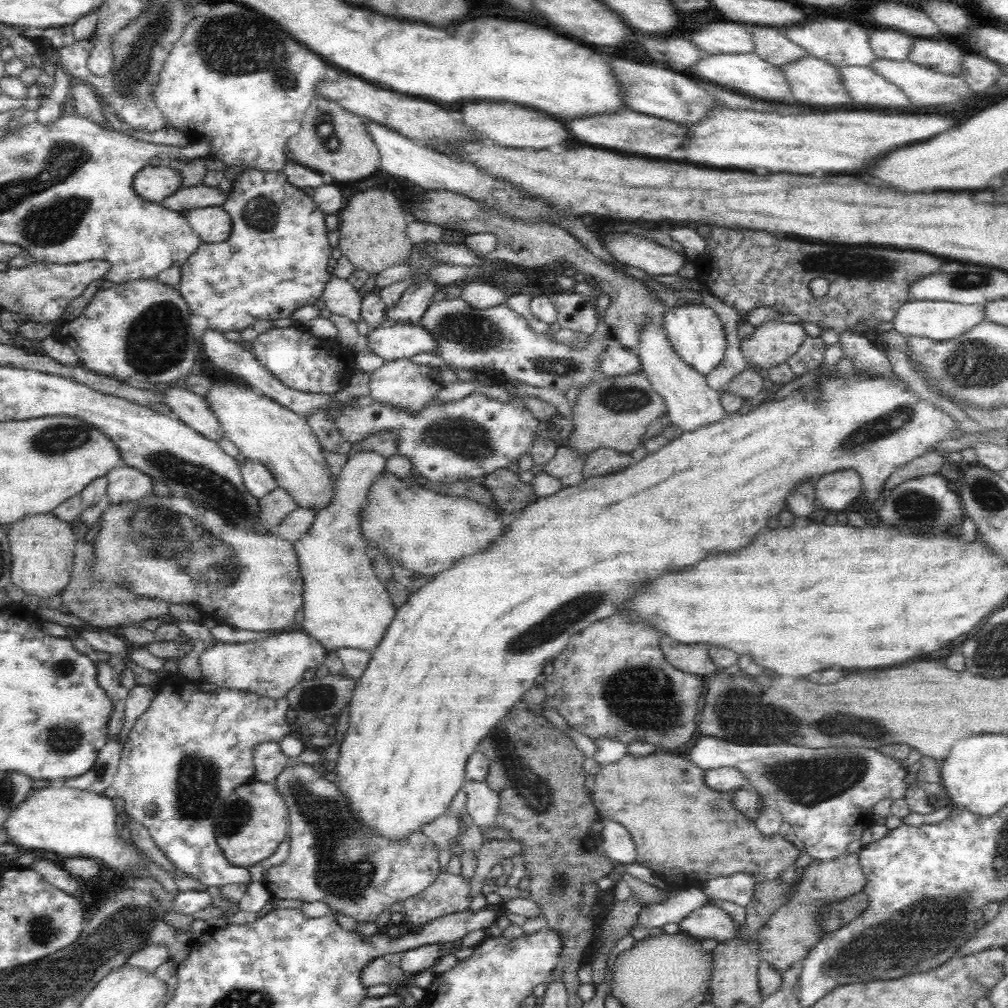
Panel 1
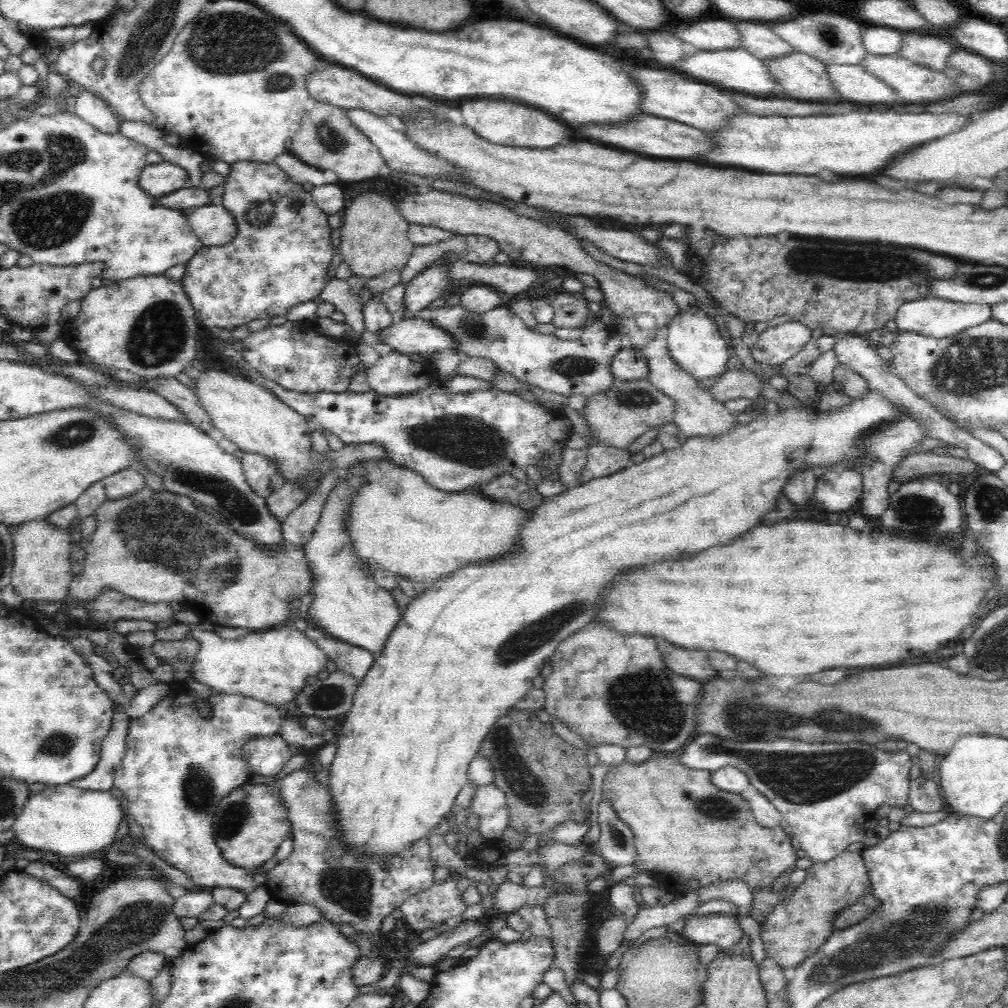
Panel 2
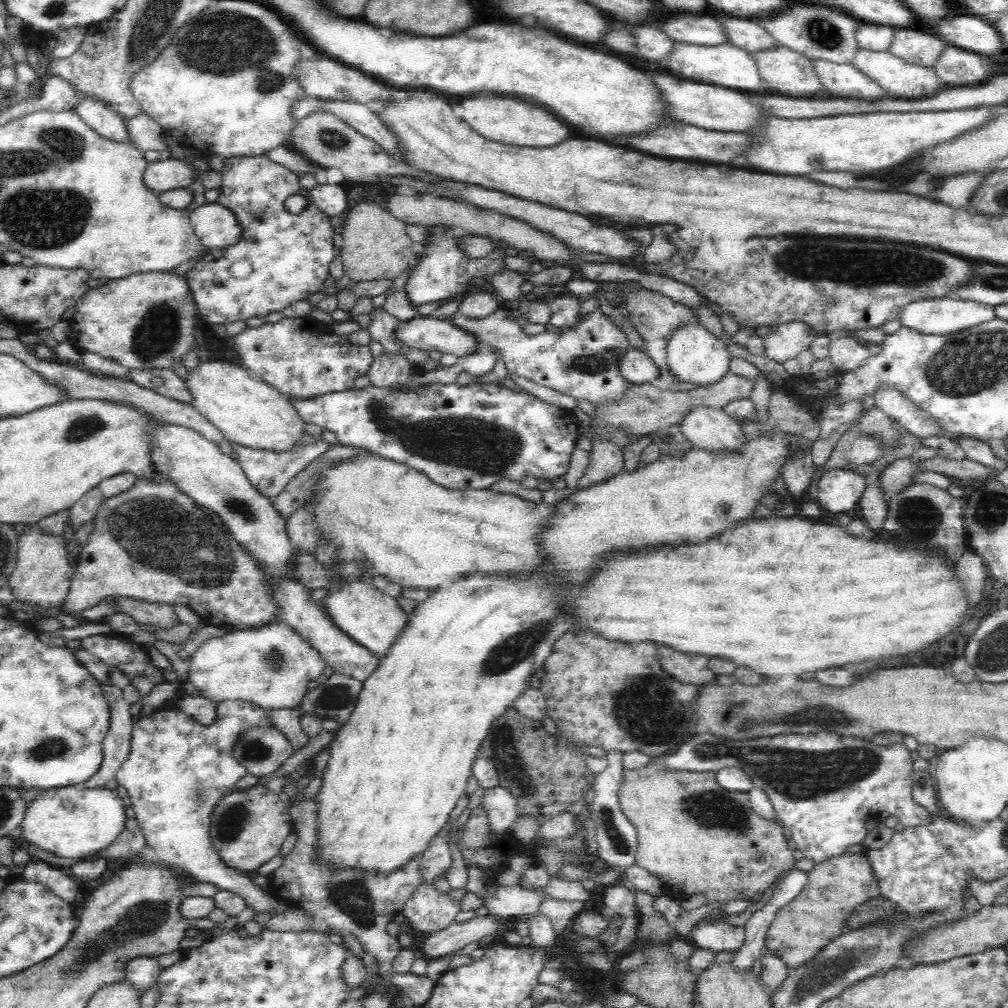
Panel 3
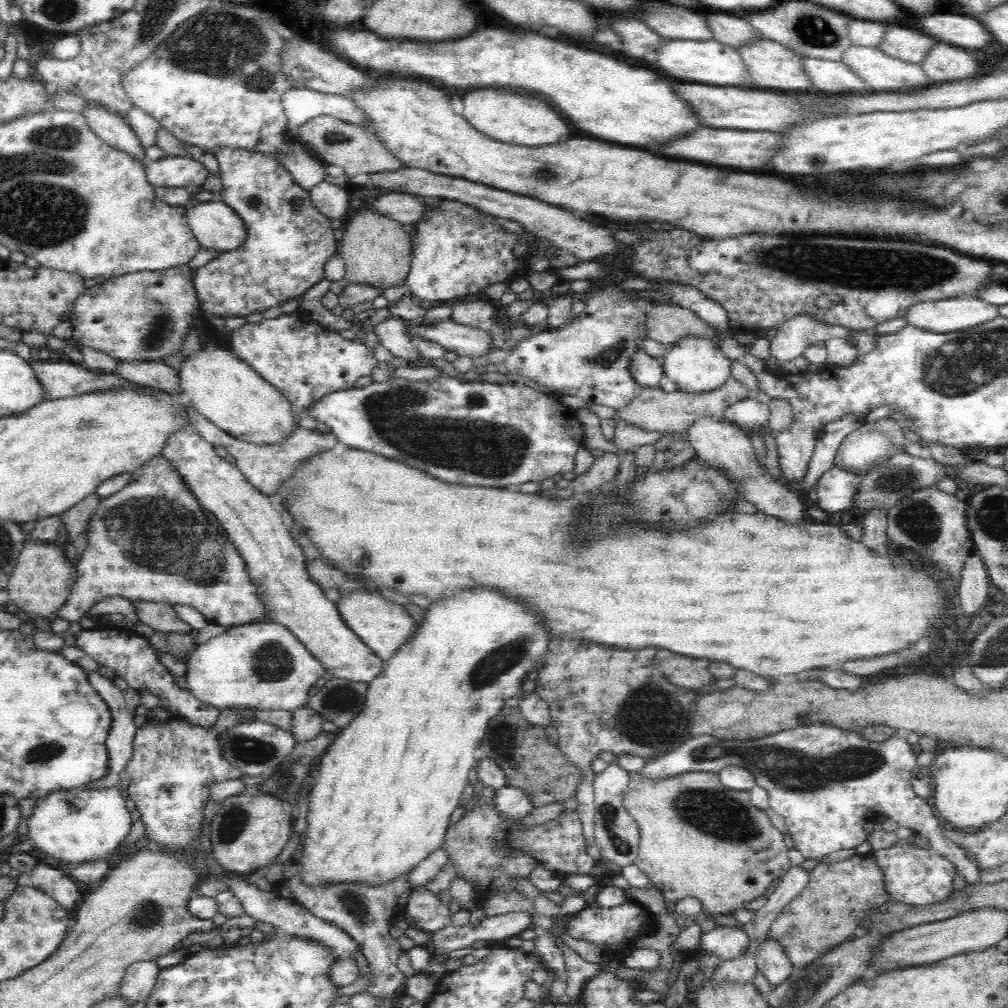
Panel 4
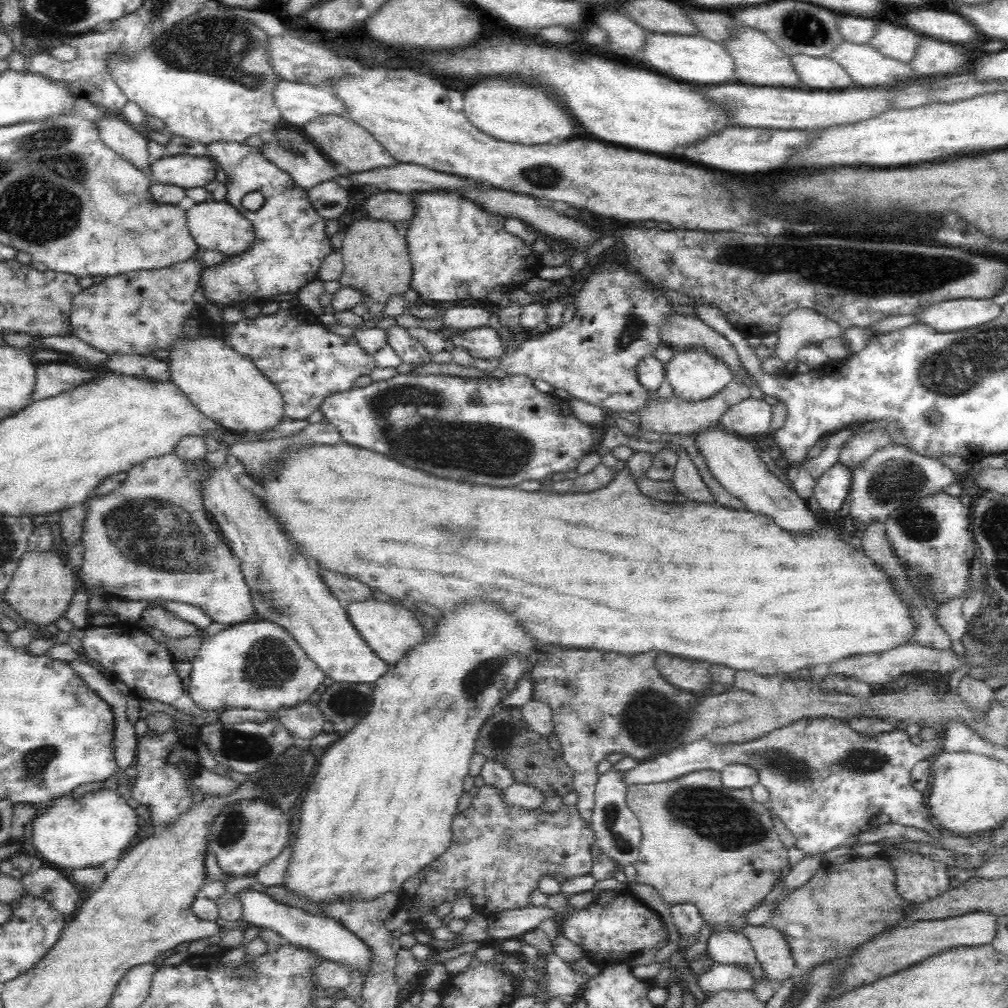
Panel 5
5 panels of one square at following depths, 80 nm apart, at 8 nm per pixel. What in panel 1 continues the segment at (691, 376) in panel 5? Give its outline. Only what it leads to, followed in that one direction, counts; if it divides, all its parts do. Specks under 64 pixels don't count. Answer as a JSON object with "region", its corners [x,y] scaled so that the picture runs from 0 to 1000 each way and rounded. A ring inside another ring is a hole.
{"region":[[[686,301],[668,305],[660,311],[657,321],[661,325],[660,330],[667,346],[688,369],[700,374],[714,364],[721,346],[720,332],[716,318],[704,305]]]}

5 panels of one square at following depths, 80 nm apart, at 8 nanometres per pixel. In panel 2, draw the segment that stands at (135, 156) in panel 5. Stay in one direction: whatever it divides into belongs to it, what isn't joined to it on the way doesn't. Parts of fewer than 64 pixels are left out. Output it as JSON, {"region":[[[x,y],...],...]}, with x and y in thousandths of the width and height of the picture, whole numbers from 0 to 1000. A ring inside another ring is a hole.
{"region":[[[81,89],[79,93],[72,98],[70,108],[83,121],[91,124],[93,128],[102,132],[119,132],[119,117],[113,113],[107,104],[93,95],[89,90]]]}

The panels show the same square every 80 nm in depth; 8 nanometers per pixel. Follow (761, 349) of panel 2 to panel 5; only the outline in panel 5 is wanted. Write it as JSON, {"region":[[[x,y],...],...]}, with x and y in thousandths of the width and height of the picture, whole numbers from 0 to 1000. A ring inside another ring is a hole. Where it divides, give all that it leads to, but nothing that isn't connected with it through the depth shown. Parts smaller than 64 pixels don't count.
{"region":[[[790,306],[780,312],[771,327],[768,351],[780,362],[788,356],[792,345],[809,342],[819,335],[836,334],[836,325],[826,317],[804,306]]]}

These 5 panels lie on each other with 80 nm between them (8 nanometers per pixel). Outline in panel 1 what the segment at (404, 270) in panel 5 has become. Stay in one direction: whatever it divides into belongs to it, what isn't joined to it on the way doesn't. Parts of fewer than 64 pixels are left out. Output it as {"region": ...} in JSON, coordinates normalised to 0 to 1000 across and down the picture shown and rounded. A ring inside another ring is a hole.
{"region":[[[369,187],[351,192],[336,212],[336,250],[351,263],[353,269],[362,270],[367,275],[389,264],[403,262],[410,247],[403,230],[406,220],[404,212],[387,188]]]}

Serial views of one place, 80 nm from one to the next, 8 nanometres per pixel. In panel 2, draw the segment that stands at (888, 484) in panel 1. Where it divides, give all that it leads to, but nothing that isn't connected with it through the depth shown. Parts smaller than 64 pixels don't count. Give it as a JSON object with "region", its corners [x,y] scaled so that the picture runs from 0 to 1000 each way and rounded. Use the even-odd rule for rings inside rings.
{"region":[[[918,448],[897,453],[886,468],[886,477],[897,477],[903,472],[923,470],[952,470],[956,472],[968,470],[968,472],[972,472],[977,468],[976,465],[964,458],[960,453],[947,455],[942,451],[933,452]]]}

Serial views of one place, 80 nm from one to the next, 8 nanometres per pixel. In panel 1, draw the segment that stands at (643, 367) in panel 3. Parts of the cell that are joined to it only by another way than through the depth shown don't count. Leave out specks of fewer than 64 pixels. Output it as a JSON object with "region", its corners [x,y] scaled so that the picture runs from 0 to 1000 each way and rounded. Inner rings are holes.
{"region":[[[615,341],[603,343],[594,359],[597,370],[603,374],[617,375],[639,369],[633,350]]]}

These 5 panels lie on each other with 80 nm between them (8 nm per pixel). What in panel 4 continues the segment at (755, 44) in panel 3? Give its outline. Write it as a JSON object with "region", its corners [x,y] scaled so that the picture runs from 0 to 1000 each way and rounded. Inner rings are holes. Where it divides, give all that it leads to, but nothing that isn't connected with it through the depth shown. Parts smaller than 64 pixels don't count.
{"region":[[[704,14],[704,16],[696,16],[706,39],[718,46],[732,48],[744,40],[748,40],[750,36],[755,34],[740,22],[735,16],[720,16],[720,14]]]}

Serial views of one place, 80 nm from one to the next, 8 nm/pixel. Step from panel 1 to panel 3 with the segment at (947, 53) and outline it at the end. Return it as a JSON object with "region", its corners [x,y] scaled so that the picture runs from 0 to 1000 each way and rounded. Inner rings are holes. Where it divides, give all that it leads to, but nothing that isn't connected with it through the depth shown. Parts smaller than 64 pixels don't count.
{"region":[[[889,28],[880,51],[899,62],[923,66],[933,56],[935,48],[937,48],[937,42],[930,36],[921,36],[899,28],[897,30]]]}

